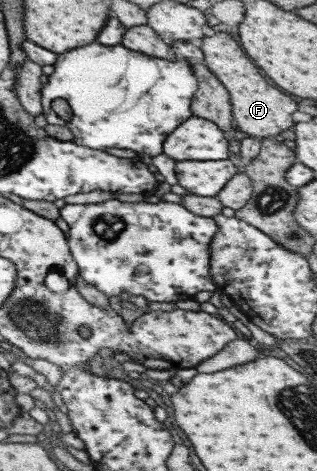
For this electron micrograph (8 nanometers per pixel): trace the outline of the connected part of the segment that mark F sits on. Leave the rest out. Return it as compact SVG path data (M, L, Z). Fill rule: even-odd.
M225 32L201 37L199 48L203 53L204 65L214 74L214 77L226 88L229 93L231 114L236 121L235 128L253 138L269 138L285 129L293 127L290 115L297 109L296 101L288 95L282 95L272 83L266 83L260 75L262 71L253 63L239 46L238 41Z

